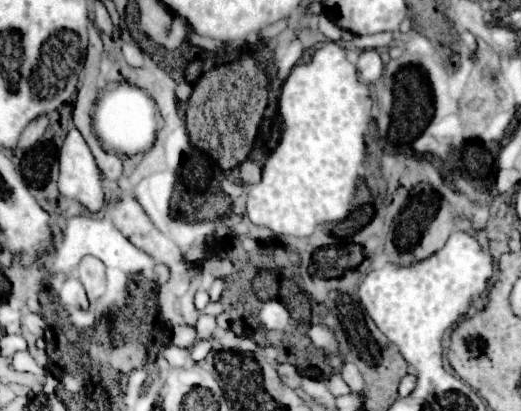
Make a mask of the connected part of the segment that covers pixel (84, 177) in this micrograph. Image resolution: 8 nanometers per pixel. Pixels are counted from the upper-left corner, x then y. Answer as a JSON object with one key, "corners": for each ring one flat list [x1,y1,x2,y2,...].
{"corners":[[72,129,65,138,58,154,59,174,58,183,56,183,56,191,60,191,64,198,69,200,80,201,86,207,86,215,88,213,98,213,104,205,104,177,94,161,94,155,90,153,86,141,82,139,78,129]]}

